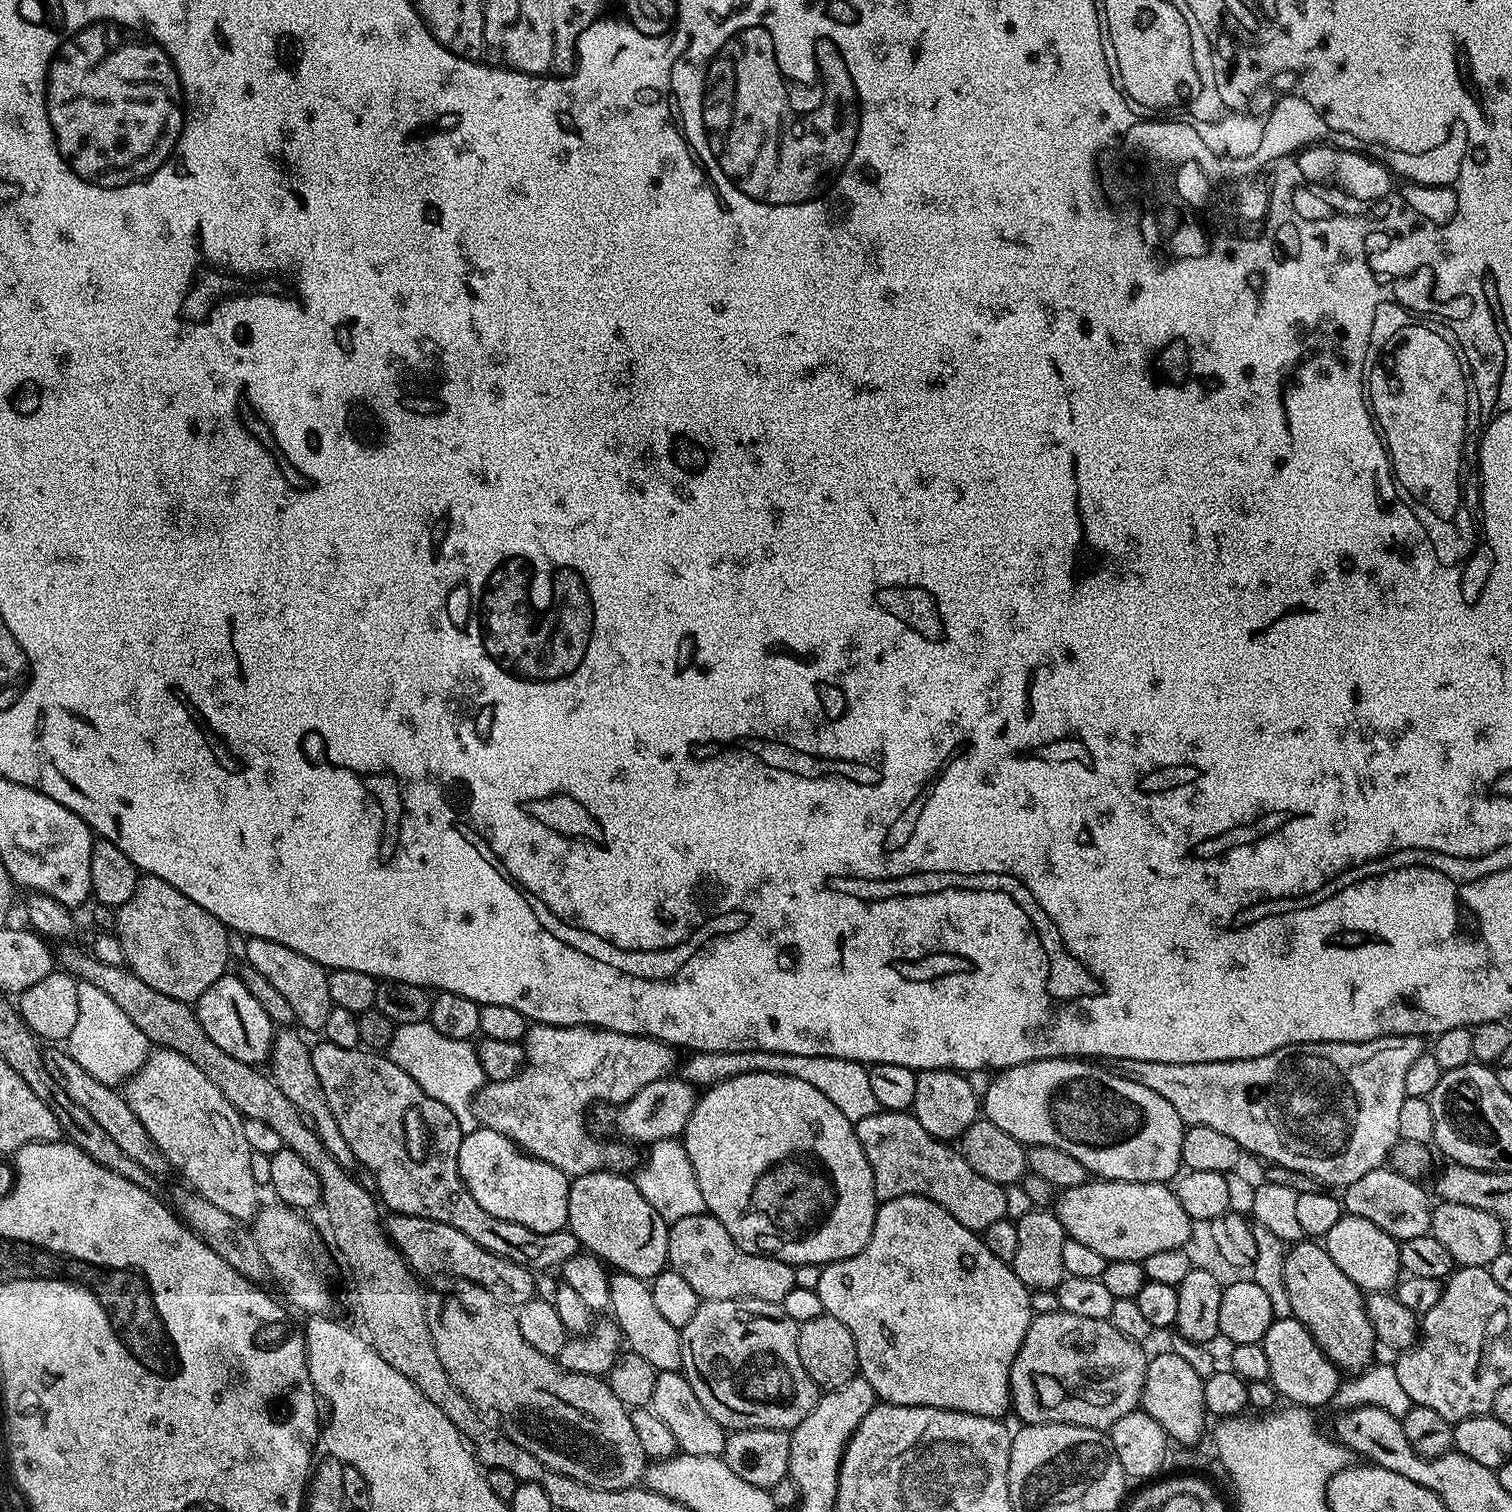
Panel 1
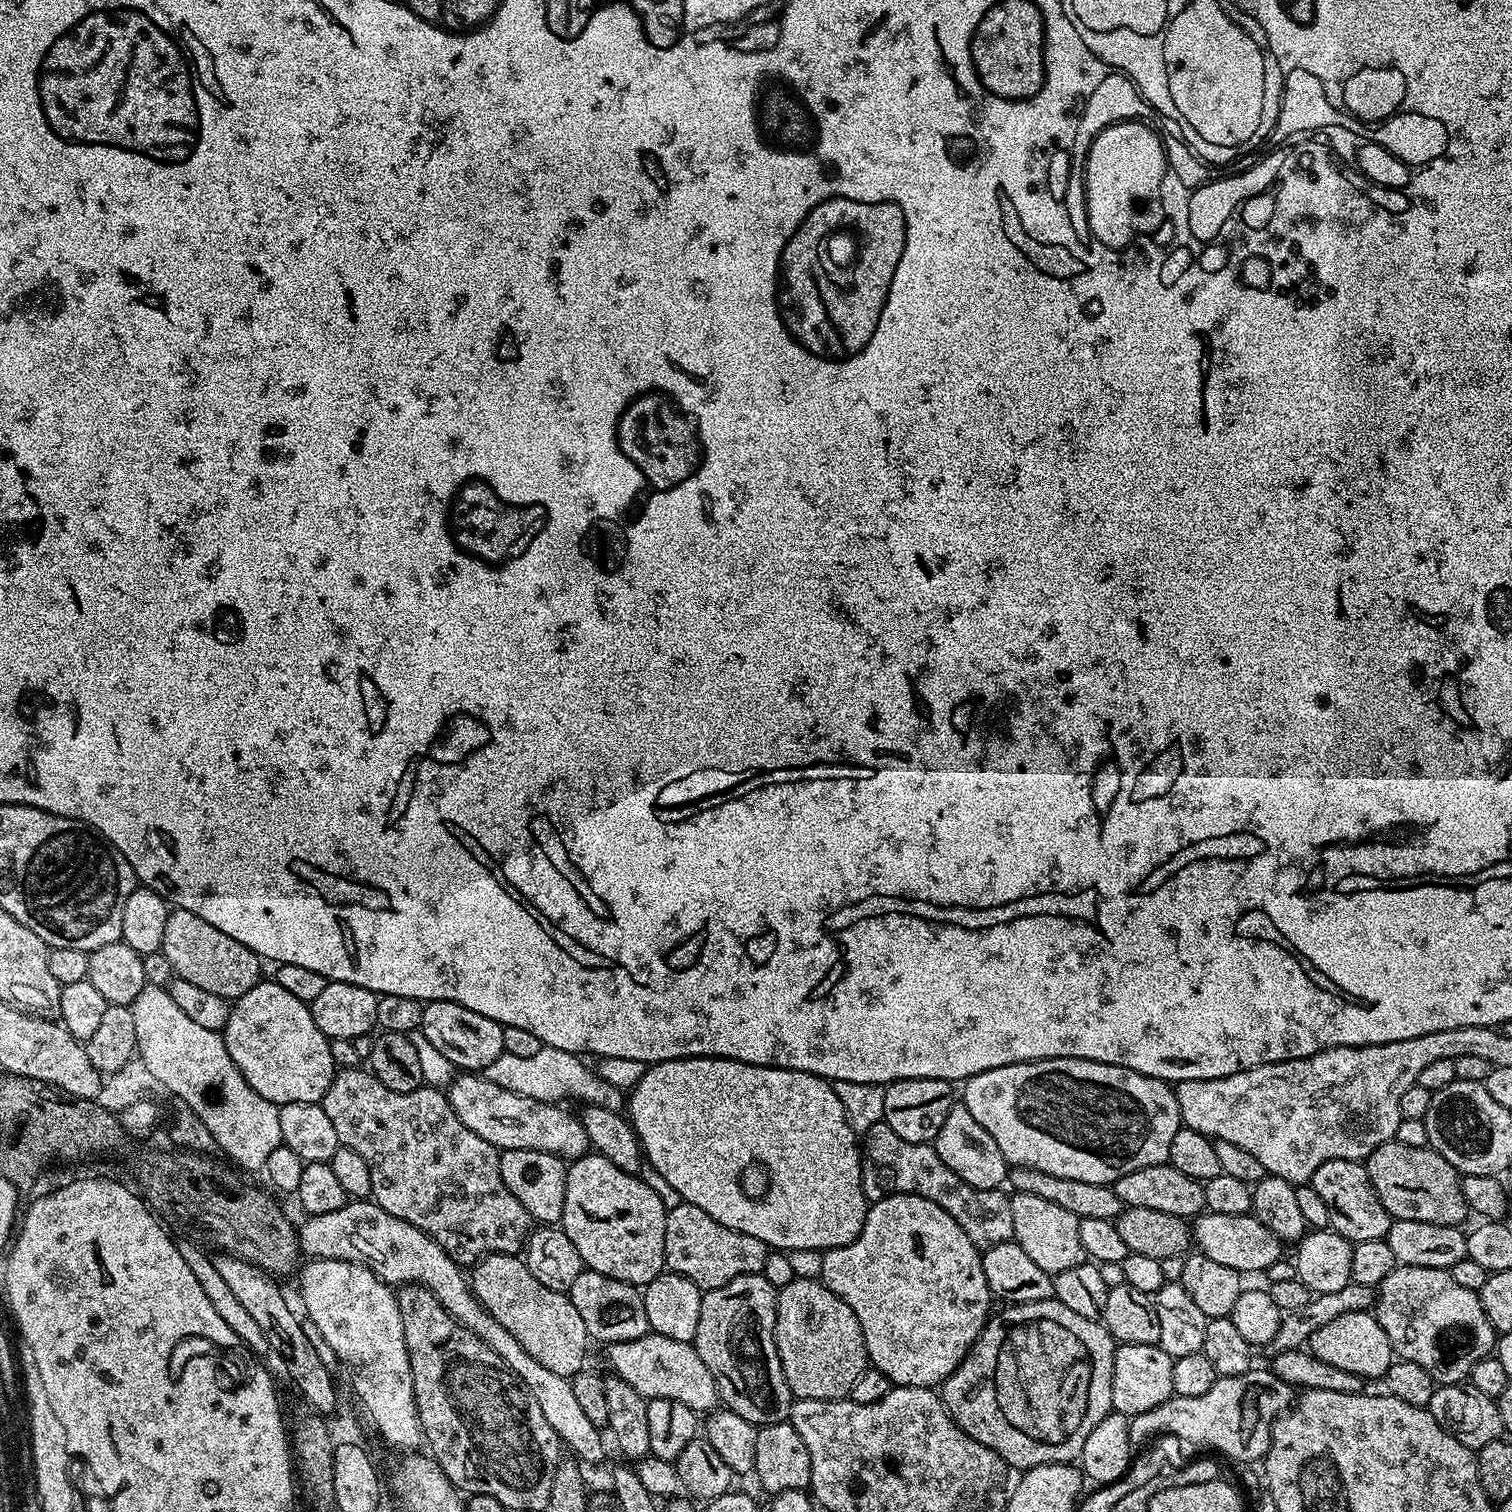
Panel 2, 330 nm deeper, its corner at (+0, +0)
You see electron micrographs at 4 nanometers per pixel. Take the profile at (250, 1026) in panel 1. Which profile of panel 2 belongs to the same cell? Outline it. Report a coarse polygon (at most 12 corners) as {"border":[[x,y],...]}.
{"border":[[261,979],[222,1035],[271,1104],[319,1104],[336,1077],[311,1007]]}

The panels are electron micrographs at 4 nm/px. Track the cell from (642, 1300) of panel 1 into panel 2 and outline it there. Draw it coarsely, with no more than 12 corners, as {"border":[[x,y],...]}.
{"border":[[340,1068],[322,1103],[371,1199],[455,1264],[525,1247],[500,1152],[439,1087]]}

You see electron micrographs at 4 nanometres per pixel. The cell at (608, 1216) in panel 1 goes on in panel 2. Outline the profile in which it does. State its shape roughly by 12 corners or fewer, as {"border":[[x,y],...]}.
{"border":[[599,1154],[567,1165],[559,1227],[583,1267],[643,1286],[668,1217]]}

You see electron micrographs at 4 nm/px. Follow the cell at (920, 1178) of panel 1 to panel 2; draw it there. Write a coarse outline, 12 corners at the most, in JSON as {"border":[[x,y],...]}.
{"border":[[863,1133],[870,1202],[921,1196],[981,1250],[1014,1237],[1010,1196],[962,1182],[932,1144]]}

